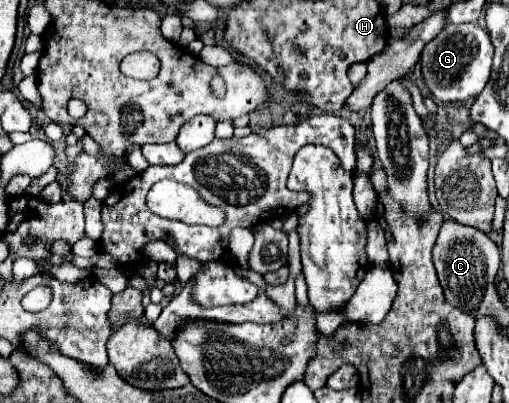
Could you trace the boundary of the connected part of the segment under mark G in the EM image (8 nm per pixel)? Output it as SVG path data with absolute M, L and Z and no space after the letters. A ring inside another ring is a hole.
M459 24L445 26L437 38L433 38L421 52L421 74L427 84L429 94L439 104L467 102L477 98L485 84L489 82L493 60L493 44L489 34L479 24Z

